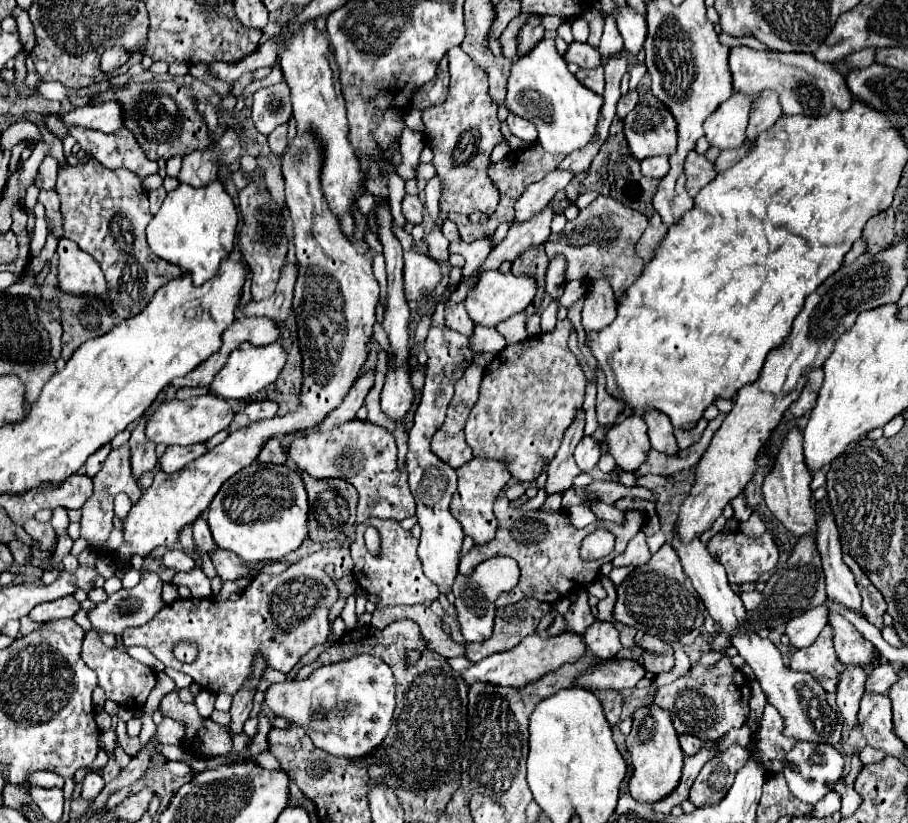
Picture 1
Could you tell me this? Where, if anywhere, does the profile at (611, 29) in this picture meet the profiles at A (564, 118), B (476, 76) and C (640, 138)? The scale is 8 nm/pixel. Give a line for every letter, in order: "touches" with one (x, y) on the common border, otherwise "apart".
A: apart
B: apart
C: apart

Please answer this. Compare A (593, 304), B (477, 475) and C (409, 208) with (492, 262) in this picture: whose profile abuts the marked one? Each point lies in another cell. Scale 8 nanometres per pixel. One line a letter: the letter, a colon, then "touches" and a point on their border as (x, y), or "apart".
A: apart
B: apart
C: apart

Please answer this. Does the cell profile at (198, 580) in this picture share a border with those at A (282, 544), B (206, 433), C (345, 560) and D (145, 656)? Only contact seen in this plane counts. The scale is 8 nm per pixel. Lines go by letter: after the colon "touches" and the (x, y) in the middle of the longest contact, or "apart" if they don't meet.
A: apart
B: apart
C: touches (202, 598)
D: apart

